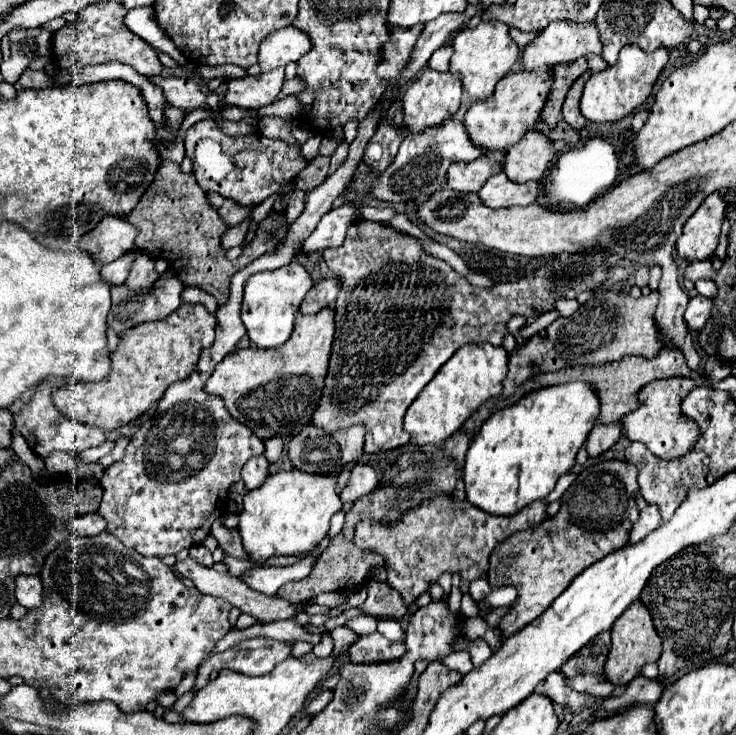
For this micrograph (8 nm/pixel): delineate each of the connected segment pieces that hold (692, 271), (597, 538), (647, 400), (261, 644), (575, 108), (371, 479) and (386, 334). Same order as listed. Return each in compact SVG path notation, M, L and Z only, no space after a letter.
M703 260L703 262L689 262L687 270L685 270L685 278L689 278L691 282L697 280L715 280L715 268L711 264L711 260Z
M625 460L597 462L579 472L579 480L575 480L575 484L563 494L557 516L545 520L541 526L509 536L495 548L487 572L489 586L517 588L517 600L497 624L501 640L541 616L577 574L629 542L631 524L639 518L635 504L637 490L635 468Z
M665 378L649 382L645 388L639 390L639 406L637 410L629 412L621 420L623 436L631 442L645 444L655 456L671 460L683 456L687 450L691 450L691 444L699 438L699 430L691 420L683 420L683 414L679 412L679 404L687 392L695 386L693 378Z
M249 638L243 640L231 648L227 648L221 654L213 654L198 669L194 688L205 685L213 670L233 670L245 676L259 676L267 674L275 664L283 662L291 656L293 644L291 642L279 642L271 638Z
M585 72L579 80L575 80L575 84L571 86L571 90L565 98L565 104L563 104L563 120L575 130L583 130L587 126L587 120L579 112L579 96L581 96L583 86L589 80L589 76L591 76L591 72Z
M357 462L357 464L353 466L349 484L347 484L345 490L341 492L341 500L343 500L343 502L349 502L349 500L355 502L357 498L361 498L361 496L369 494L371 490L375 490L377 484L379 484L377 472L375 472L371 466Z
M355 220L347 230L343 246L323 252L325 264L341 280L341 292L335 304L335 338L325 376L325 388L309 424L325 430L327 434L363 424L367 454L385 452L407 444L409 436L403 430L405 410L417 398L423 386L437 374L437 370L455 354L455 350L469 342L489 342L499 346L507 336L507 322L513 316L541 316L555 310L555 302L559 298L577 298L581 292L597 290L609 280L609 252L593 248L577 252L571 258L573 262L565 264L563 268L549 268L549 264L543 264L535 272L523 276L519 282L479 288L469 284L467 278L457 274L445 260L427 256L413 236L387 228L381 222Z

